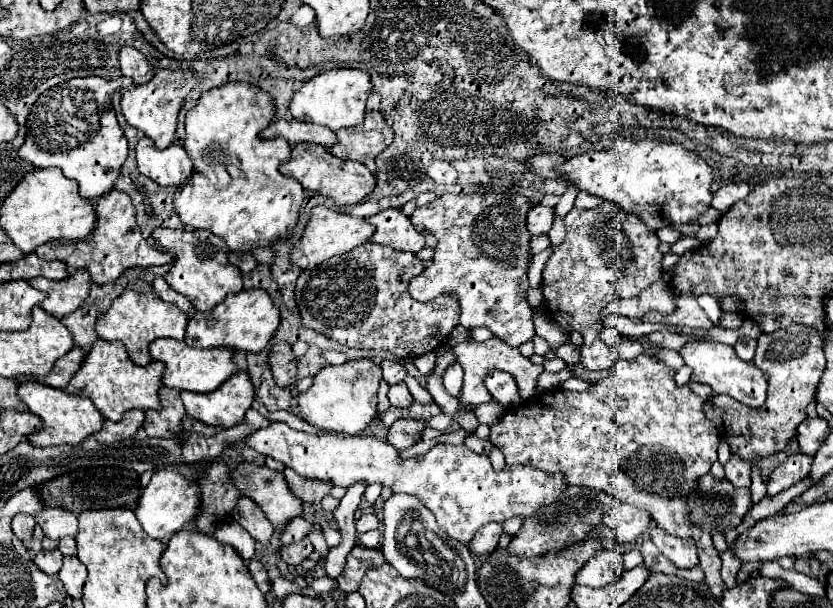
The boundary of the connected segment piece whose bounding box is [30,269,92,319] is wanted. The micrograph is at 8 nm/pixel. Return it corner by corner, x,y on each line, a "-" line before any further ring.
80,269
74,275
60,279
60,281
52,281
46,277
34,277
30,285
46,293
46,299
40,303
40,307
46,313
62,319
64,315
76,311
86,301
92,283
90,283
88,271

